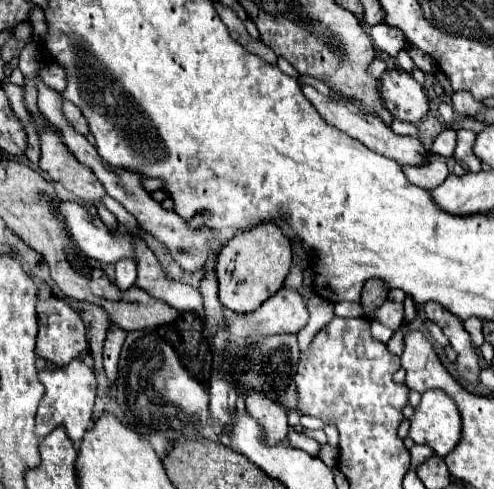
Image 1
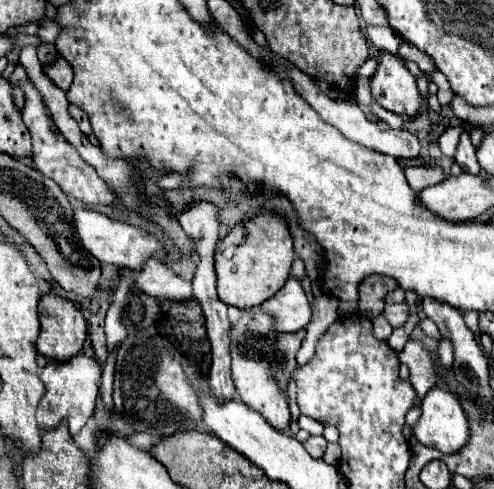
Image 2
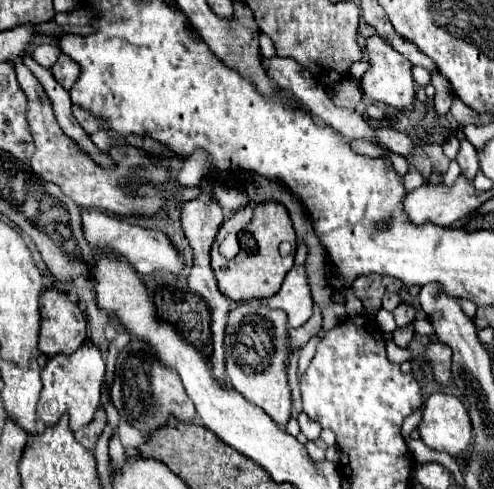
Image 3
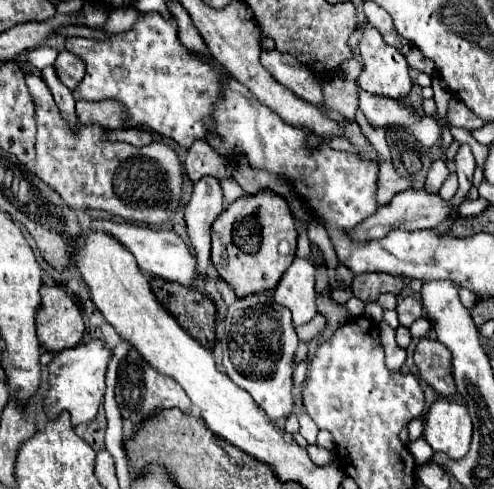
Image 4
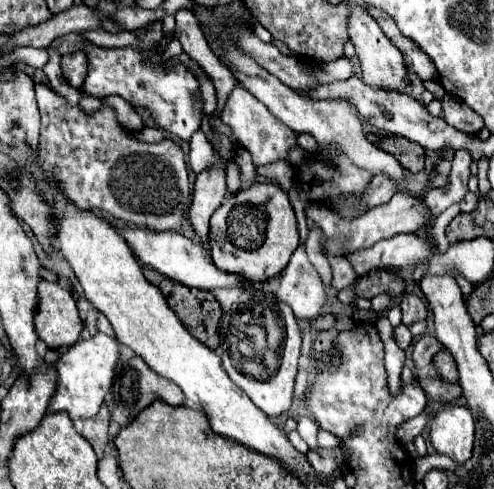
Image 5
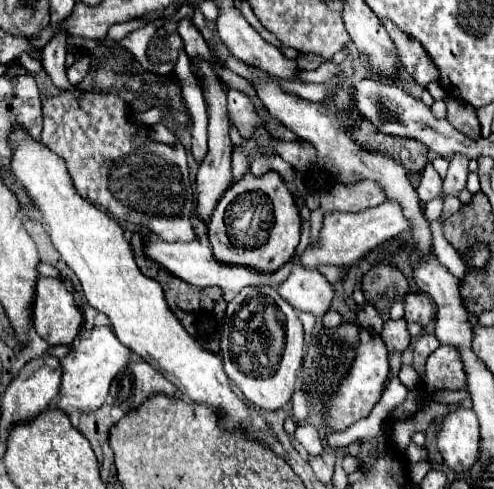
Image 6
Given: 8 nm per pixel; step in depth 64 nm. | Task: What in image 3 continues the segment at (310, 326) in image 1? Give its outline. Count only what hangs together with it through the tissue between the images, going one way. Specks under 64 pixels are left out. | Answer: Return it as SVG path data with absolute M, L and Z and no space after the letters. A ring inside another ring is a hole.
M316 334L316 336L312 336L312 338L300 348L300 358L298 358L298 372L300 372L300 374L306 372L306 368L308 368L310 360L312 360L312 356L314 356L314 352L316 352L318 342L320 342L320 336Z

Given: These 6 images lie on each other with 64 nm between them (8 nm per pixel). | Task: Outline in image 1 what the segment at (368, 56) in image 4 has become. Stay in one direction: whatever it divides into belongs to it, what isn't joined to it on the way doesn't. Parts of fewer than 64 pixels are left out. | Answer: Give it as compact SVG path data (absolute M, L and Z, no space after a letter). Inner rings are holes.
M388 70L382 80L382 100L384 106L402 122L416 124L428 110L430 100L422 86L404 70Z

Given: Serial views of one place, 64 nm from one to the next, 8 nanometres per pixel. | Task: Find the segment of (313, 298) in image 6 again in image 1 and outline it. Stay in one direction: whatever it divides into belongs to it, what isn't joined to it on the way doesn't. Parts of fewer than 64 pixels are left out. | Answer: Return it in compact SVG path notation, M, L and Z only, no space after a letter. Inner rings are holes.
M278 290L256 312L224 320L232 336L248 338L256 334L298 334L308 322L304 298L294 290Z

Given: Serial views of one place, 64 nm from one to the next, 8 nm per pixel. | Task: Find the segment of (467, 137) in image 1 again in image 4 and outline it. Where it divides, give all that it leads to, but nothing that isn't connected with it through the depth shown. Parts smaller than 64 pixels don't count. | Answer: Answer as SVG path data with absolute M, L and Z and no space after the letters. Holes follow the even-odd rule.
M462 144L460 146L454 162L456 162L456 174L458 174L460 186L458 186L458 192L452 198L452 202L458 204L468 194L468 190L472 188L472 174L474 174L474 168L476 168L476 160L474 160L472 150L470 150L468 144Z

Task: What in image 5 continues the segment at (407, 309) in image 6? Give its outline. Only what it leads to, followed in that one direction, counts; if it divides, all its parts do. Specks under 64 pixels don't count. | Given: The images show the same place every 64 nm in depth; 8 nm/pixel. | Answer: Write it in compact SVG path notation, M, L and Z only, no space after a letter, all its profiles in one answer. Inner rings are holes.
M414 294L402 296L400 310L402 310L402 324L414 324L418 320L426 320L426 316L428 316L426 302Z

